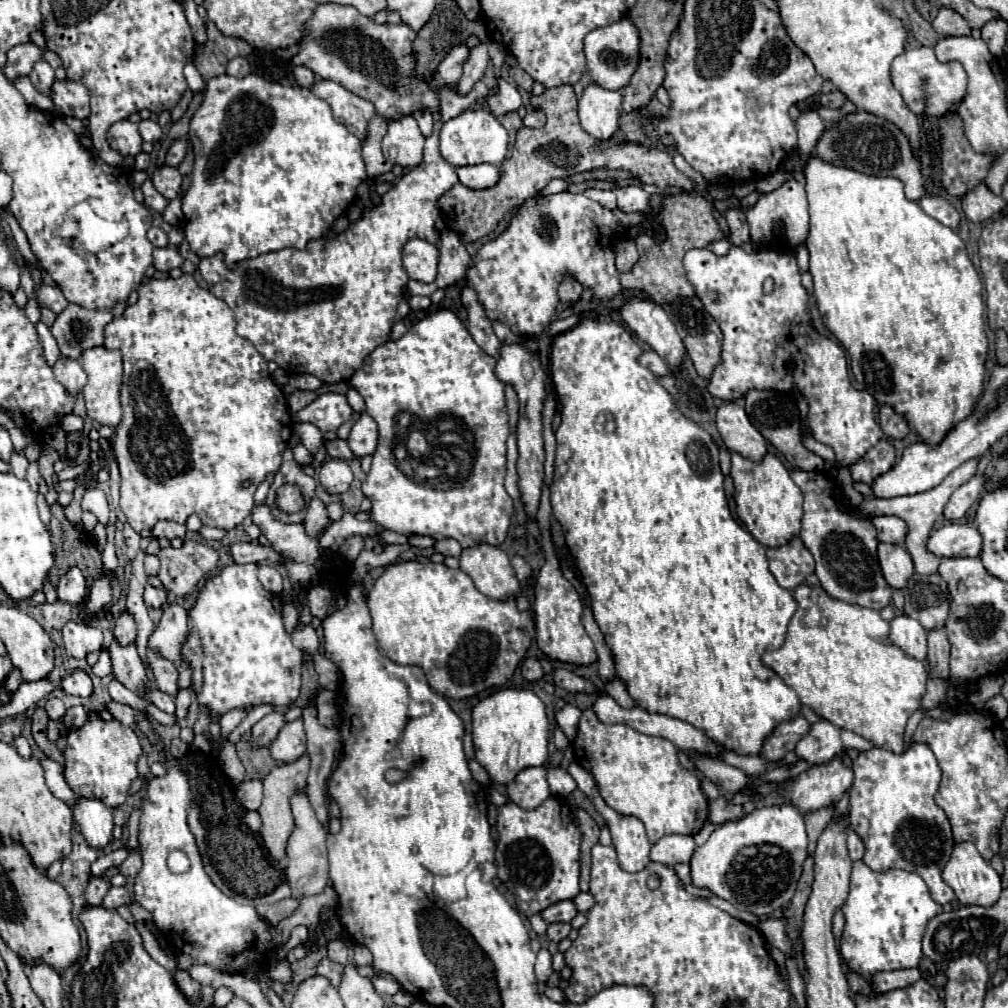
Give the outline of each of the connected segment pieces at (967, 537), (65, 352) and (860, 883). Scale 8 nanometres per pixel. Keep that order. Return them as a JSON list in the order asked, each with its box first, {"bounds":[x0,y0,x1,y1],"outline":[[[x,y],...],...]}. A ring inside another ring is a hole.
[{"bounds":[926,523,982,557],"outline":[[[946,523],[934,529],[928,537],[926,549],[936,557],[978,557],[982,549],[982,537],[976,527],[966,523]]]},{"bounds":[50,303,112,359],"outline":[[[70,303],[62,313],[58,313],[54,325],[50,327],[60,355],[66,359],[78,359],[82,351],[100,347],[104,343],[104,327],[112,321],[110,311],[84,309]]]},{"bounds":[840,861,942,983],"outline":[[[854,861],[850,893],[842,911],[846,927],[840,939],[840,955],[850,971],[860,973],[870,983],[876,973],[918,967],[926,925],[938,911],[942,913],[942,905],[930,897],[928,885],[918,873],[902,869],[872,871],[864,861]]]}]

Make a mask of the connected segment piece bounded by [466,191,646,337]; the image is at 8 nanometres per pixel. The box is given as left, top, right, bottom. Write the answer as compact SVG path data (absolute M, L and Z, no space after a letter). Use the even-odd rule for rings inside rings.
M556 193L550 197L534 197L526 201L518 213L510 219L510 225L498 239L484 243L478 253L472 257L472 265L466 269L468 285L476 291L478 303L484 307L486 317L496 323L508 325L514 333L526 337L538 337L552 321L552 315L558 305L558 285L564 275L574 277L582 287L590 287L598 299L614 299L620 287L620 273L614 265L616 253L612 247L612 239L622 233L626 227L642 225L646 221L646 213L624 213L620 209L606 209L598 201L592 201L578 193Z

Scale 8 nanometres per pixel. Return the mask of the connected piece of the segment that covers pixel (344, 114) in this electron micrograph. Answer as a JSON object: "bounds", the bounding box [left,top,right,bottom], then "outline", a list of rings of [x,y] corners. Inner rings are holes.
{"bounds":[312,79,374,141],"outline":[[[322,79],[312,87],[314,95],[318,95],[320,99],[324,99],[326,103],[330,103],[332,111],[334,111],[334,119],[338,119],[342,125],[352,127],[352,133],[364,141],[366,133],[368,133],[368,123],[374,117],[374,105],[354,93],[350,93],[348,89],[344,89],[342,85]]]}

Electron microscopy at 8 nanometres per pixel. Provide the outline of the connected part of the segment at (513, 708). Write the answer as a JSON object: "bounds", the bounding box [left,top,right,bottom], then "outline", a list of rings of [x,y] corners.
{"bounds":[472,689,548,785],"outline":[[[502,689],[472,709],[474,757],[498,785],[510,783],[518,771],[544,765],[548,759],[548,717],[544,703],[530,691]]]}

